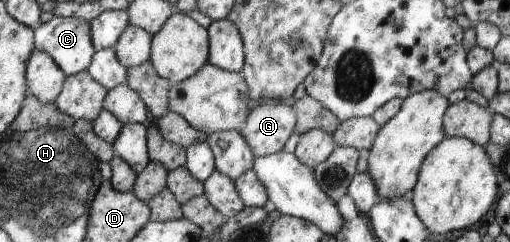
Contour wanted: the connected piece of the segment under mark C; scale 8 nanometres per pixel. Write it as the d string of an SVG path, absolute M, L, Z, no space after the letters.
M53 16L35 30L35 49L54 59L67 76L86 70L97 53L90 22Z

